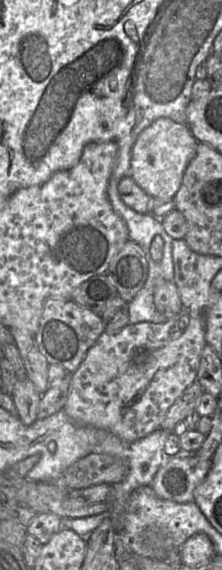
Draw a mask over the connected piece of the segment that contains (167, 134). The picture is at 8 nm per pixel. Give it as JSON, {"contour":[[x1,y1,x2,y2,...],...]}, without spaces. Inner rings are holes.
{"contour":[[166,117,158,118,145,128,134,142,129,176,150,197,173,199,181,186,188,164,196,155,198,143,187,125]]}

